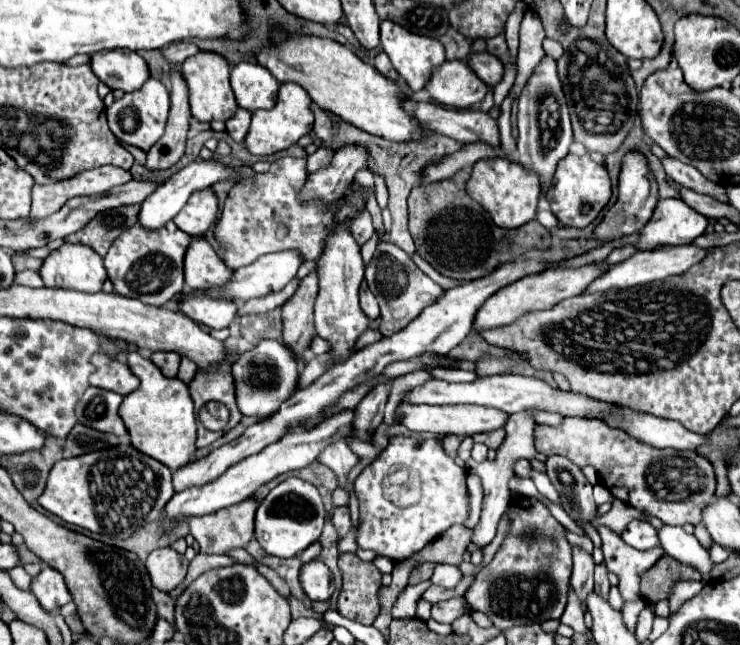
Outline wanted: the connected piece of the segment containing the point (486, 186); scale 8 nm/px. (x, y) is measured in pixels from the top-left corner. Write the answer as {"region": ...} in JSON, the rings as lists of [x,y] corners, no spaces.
{"region":[[[488,158],[478,160],[472,168],[472,176],[466,184],[468,196],[480,202],[490,214],[490,218],[500,228],[518,228],[536,216],[536,204],[540,198],[540,180],[536,174],[526,172],[520,164],[506,158]]]}

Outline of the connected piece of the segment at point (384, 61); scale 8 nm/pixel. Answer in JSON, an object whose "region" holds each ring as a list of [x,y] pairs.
{"region":[[[378,52],[378,54],[376,54],[374,66],[376,66],[376,70],[378,70],[380,74],[384,74],[386,78],[390,78],[390,80],[396,80],[396,78],[398,78],[396,70],[392,70],[392,64],[388,62],[388,56],[386,56],[384,52]]]}

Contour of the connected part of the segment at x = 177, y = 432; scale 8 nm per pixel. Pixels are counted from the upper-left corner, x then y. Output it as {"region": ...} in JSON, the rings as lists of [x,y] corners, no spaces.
{"region":[[[136,350],[128,354],[128,366],[140,378],[138,390],[124,396],[120,406],[120,418],[128,428],[130,442],[170,470],[186,466],[196,452],[196,410],[188,386],[180,378],[166,378],[158,366]]]}

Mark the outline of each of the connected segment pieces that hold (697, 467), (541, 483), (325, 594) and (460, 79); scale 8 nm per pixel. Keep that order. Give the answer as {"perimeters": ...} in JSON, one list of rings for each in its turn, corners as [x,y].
{"perimeters":[[[[564,418],[564,422],[558,428],[538,424],[536,450],[544,456],[566,456],[580,468],[592,464],[600,474],[602,484],[612,492],[612,496],[648,516],[660,518],[664,524],[670,526],[698,524],[700,510],[704,504],[710,502],[716,488],[714,470],[704,456],[692,450],[658,450],[646,446],[630,438],[622,430],[608,428],[600,420]]],[[[534,470],[534,472],[532,472],[532,480],[534,480],[538,492],[540,492],[544,498],[548,498],[552,504],[558,504],[558,506],[560,506],[560,496],[556,494],[556,488],[550,484],[550,480],[548,480],[546,474]]],[[[320,560],[302,564],[300,568],[300,586],[310,600],[328,600],[334,592],[334,582],[328,566]]],[[[464,60],[444,62],[440,68],[436,68],[426,90],[430,92],[432,100],[460,110],[482,102],[488,94],[488,86]]]]}

